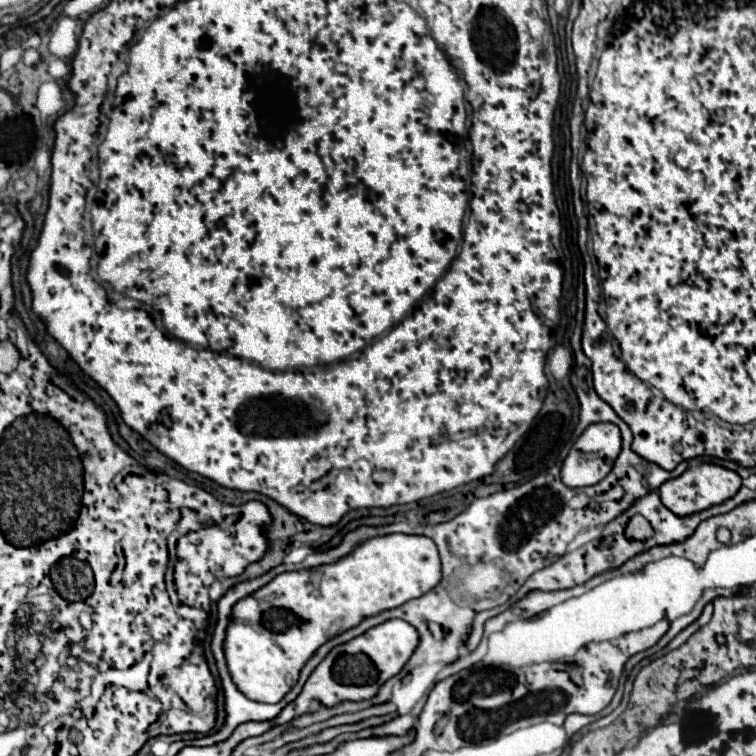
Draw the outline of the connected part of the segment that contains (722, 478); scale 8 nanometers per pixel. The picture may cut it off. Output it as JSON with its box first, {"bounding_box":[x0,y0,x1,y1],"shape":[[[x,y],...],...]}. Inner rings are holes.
{"bounding_box":[659,462,741,516],"shape":[[[701,462],[697,468],[695,466],[687,468],[681,476],[663,482],[659,486],[659,496],[671,512],[675,512],[677,516],[689,516],[689,514],[701,512],[713,504],[721,504],[721,502],[729,500],[731,496],[737,494],[739,488],[741,488],[741,476],[737,472],[717,466],[717,464]]]}

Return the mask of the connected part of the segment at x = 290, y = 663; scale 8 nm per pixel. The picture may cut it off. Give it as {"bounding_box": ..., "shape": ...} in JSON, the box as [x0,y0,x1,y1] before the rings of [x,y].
{"bounding_box":[223,534,441,704],"shape":[[[415,534],[375,536],[361,542],[353,552],[333,564],[321,564],[309,570],[277,574],[269,584],[239,600],[231,610],[229,626],[225,630],[223,640],[223,652],[227,668],[231,672],[231,680],[235,680],[235,686],[249,700],[275,704],[293,688],[299,678],[299,670],[321,644],[357,626],[367,616],[375,616],[383,610],[397,608],[411,598],[423,596],[425,592],[435,588],[439,580],[441,562],[435,542],[427,536]]]}

